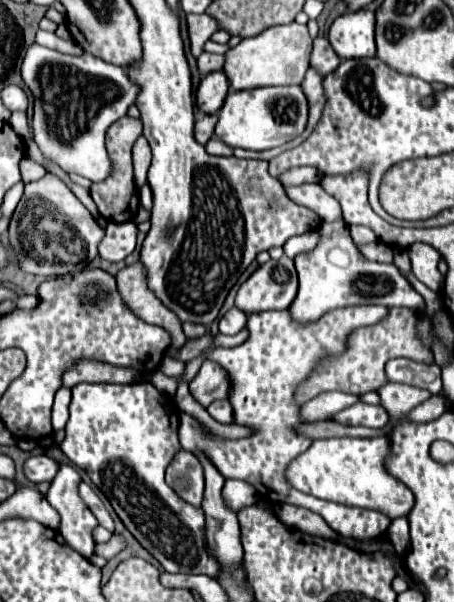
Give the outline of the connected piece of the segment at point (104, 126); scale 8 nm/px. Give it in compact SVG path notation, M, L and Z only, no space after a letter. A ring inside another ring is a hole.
M33 44L27 50L21 76L33 92L35 114L31 126L33 140L41 152L67 174L103 182L109 172L113 172L113 162L105 148L105 134L113 122L127 116L127 110L137 102L141 88L121 66L103 62L87 52L69 56L39 44Z

